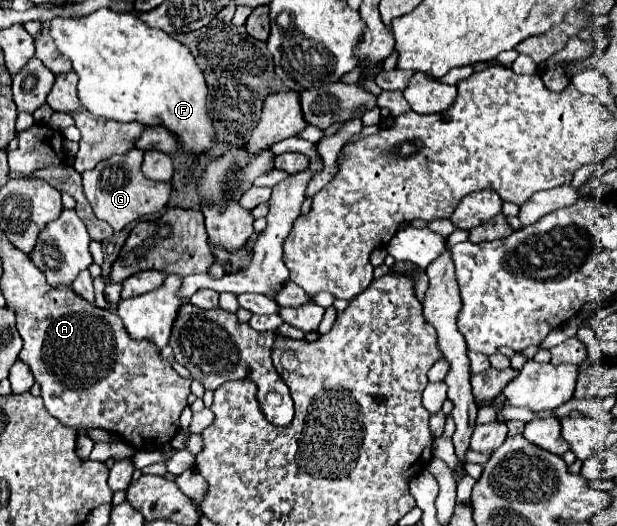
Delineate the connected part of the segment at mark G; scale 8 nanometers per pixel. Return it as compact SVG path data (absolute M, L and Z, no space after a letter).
M130 149L124 155L112 155L104 161L100 161L92 171L86 171L82 175L84 179L84 195L88 197L92 211L98 219L106 221L114 231L124 229L128 223L142 219L144 215L158 213L164 209L170 201L172 193L172 183L158 183L150 181L142 175L140 165L142 165L142 153L140 149Z

